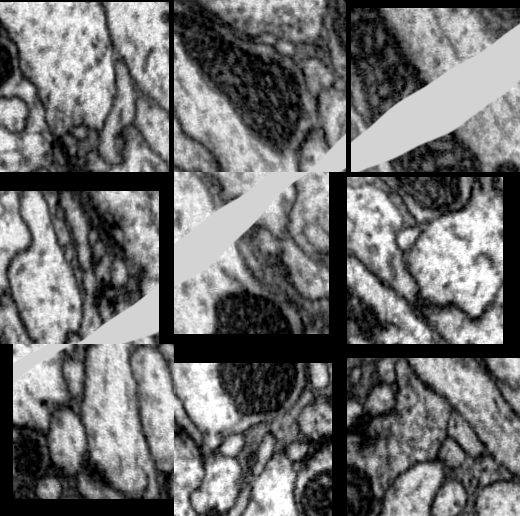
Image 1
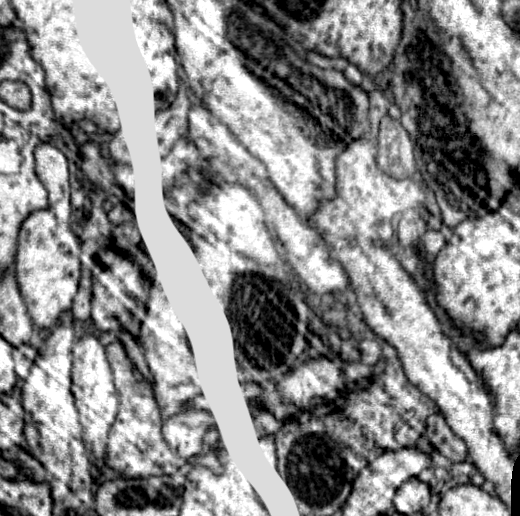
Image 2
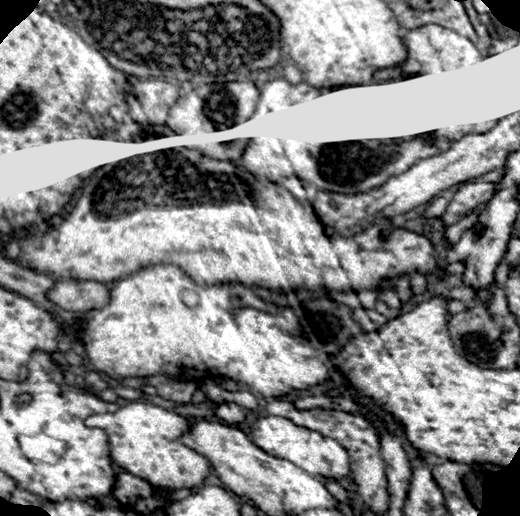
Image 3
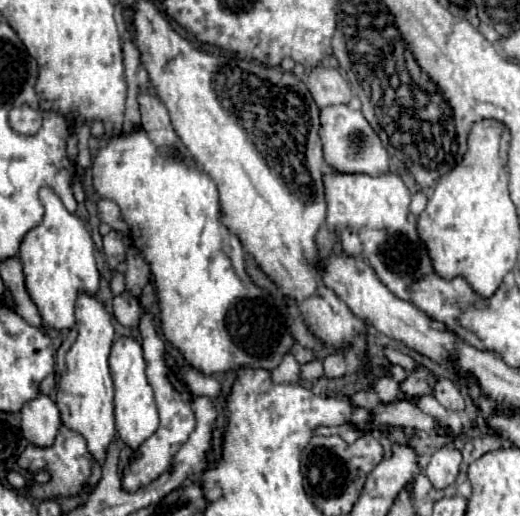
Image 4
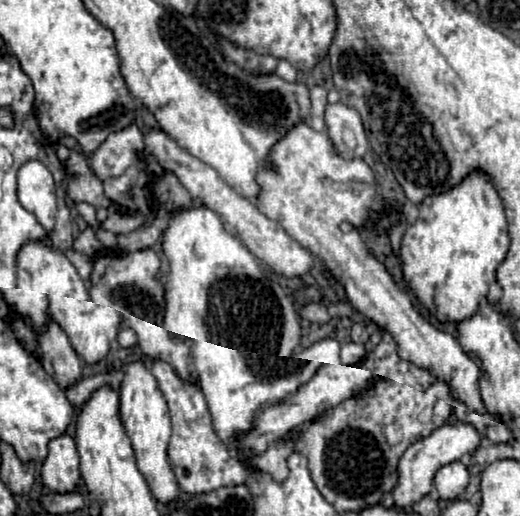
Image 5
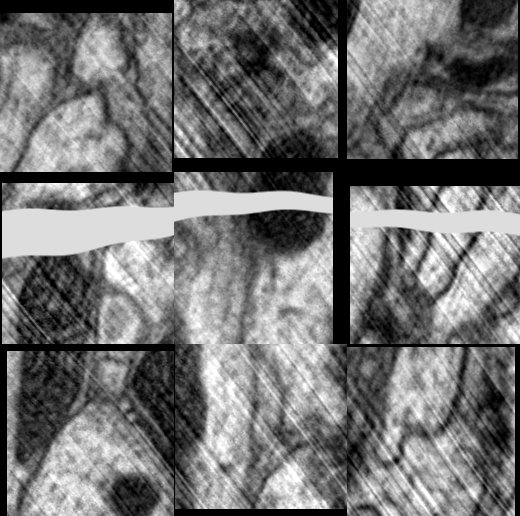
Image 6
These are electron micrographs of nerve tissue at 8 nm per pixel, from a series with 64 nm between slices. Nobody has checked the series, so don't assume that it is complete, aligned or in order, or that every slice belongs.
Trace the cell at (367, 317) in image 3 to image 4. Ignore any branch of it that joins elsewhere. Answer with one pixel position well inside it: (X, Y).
(289, 372)

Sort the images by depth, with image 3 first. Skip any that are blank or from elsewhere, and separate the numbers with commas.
3, 4, 6, 1, 2, 5

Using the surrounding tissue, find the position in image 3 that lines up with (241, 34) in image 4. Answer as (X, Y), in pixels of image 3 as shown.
(58, 133)

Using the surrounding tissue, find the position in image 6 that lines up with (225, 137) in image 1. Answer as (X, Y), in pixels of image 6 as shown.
(220, 353)

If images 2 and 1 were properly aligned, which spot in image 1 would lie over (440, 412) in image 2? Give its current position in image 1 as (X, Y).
(457, 412)

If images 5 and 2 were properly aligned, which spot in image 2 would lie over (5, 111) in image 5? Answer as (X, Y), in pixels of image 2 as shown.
(16, 90)

